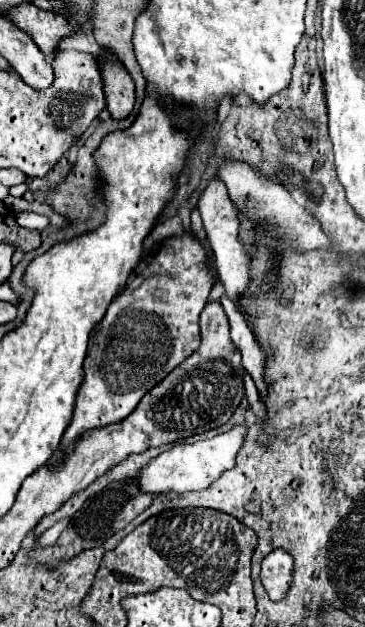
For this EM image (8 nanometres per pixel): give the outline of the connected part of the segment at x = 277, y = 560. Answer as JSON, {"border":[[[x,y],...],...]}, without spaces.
{"border":[[[281,548],[269,552],[261,562],[261,584],[273,602],[281,602],[291,588],[293,556]]]}

